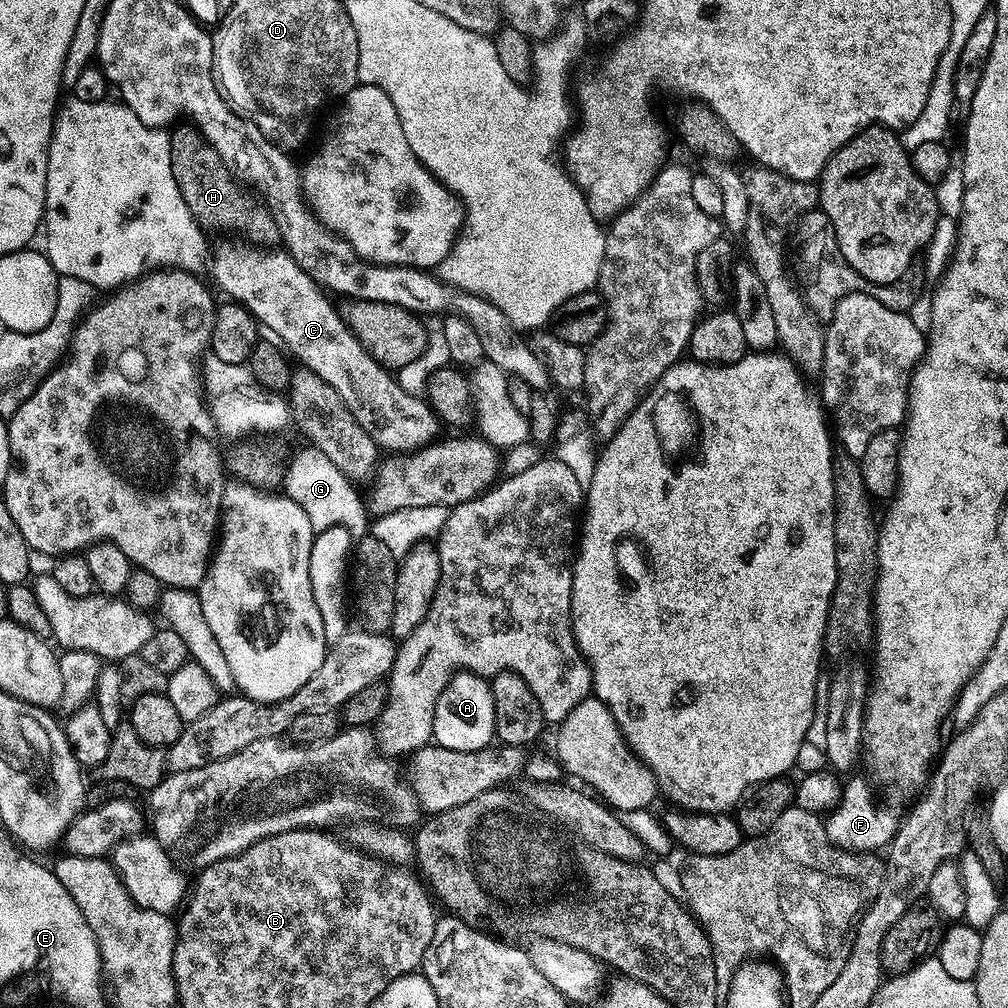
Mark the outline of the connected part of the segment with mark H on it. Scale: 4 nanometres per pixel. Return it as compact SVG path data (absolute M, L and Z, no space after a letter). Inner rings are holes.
M177 123L170 132L170 164L173 166L174 182L177 183L193 220L202 226L233 224L234 227L241 228L248 235L245 237L253 243L262 246L279 245L280 225L268 205L251 187L237 179L228 164L222 162L222 158L218 158L218 150L214 150L212 143L195 124L183 123Z

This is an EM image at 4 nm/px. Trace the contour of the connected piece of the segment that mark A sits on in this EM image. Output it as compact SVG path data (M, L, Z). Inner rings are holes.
M457 672L438 698L438 706L434 706L432 739L435 747L463 752L482 750L493 743L495 734L496 715L491 683L473 672Z

